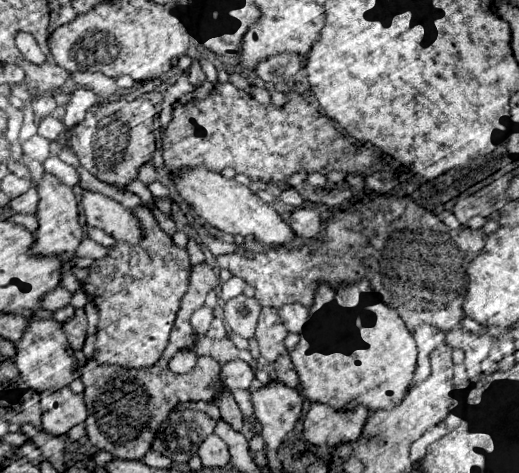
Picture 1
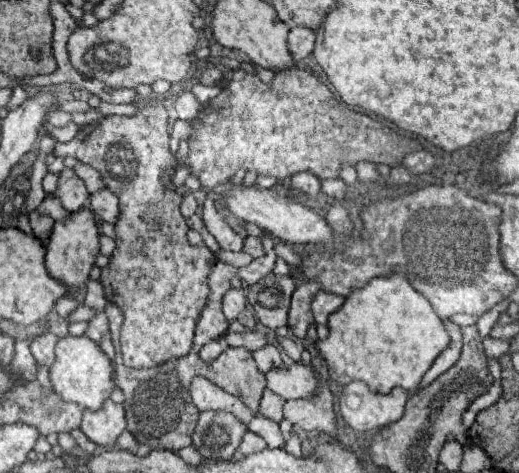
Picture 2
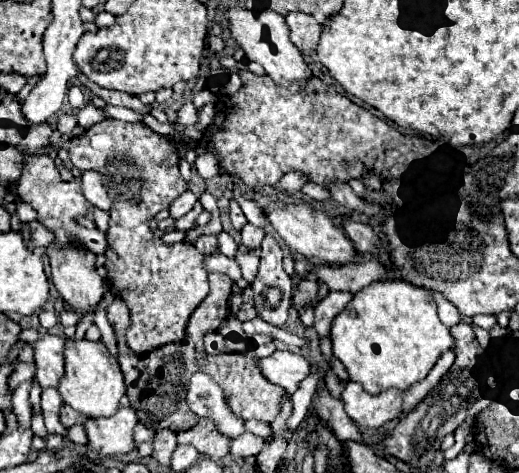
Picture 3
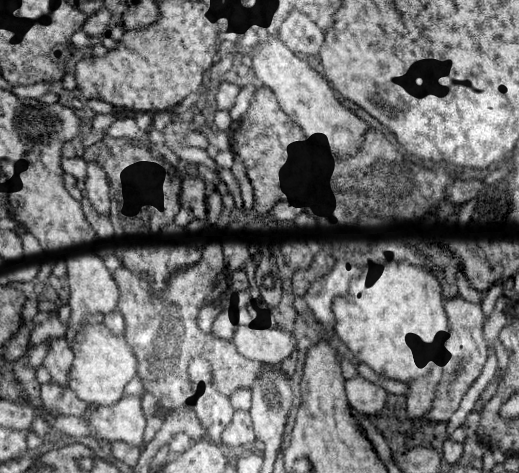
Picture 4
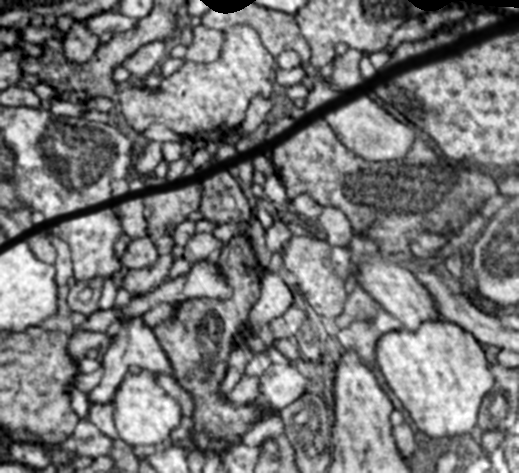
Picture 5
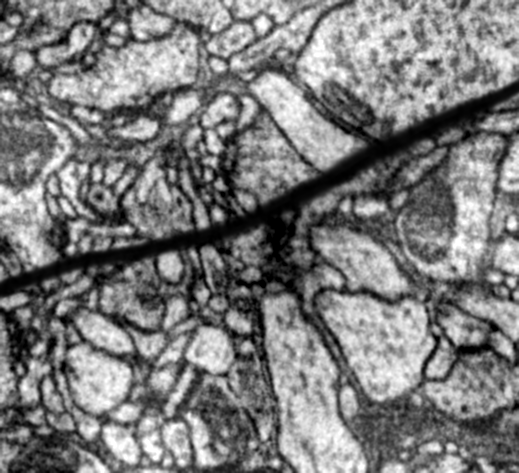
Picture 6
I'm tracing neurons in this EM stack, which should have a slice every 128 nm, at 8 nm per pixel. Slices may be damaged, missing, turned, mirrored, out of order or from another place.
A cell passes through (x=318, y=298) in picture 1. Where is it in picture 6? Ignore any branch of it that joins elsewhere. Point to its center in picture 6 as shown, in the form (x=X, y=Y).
(x=385, y=345)

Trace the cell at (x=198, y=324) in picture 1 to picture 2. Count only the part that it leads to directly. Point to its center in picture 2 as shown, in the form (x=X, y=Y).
(x=235, y=302)

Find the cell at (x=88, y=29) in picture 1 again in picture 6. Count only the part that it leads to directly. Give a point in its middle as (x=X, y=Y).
(x=132, y=77)

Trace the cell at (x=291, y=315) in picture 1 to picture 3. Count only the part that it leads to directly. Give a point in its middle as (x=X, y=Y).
(x=328, y=309)

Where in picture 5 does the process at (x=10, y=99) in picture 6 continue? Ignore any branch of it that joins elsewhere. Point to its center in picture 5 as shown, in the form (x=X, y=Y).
(x=60, y=108)

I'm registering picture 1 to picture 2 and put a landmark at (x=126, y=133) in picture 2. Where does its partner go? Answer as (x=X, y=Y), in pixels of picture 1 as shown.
(x=114, y=131)

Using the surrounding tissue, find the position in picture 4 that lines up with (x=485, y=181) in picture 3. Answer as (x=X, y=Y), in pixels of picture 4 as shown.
(x=488, y=210)

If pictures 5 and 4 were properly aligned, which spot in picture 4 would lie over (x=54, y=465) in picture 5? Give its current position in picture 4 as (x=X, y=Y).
(x=21, y=428)

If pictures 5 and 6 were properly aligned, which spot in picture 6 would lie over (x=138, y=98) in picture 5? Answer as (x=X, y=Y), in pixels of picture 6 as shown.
(x=62, y=79)

